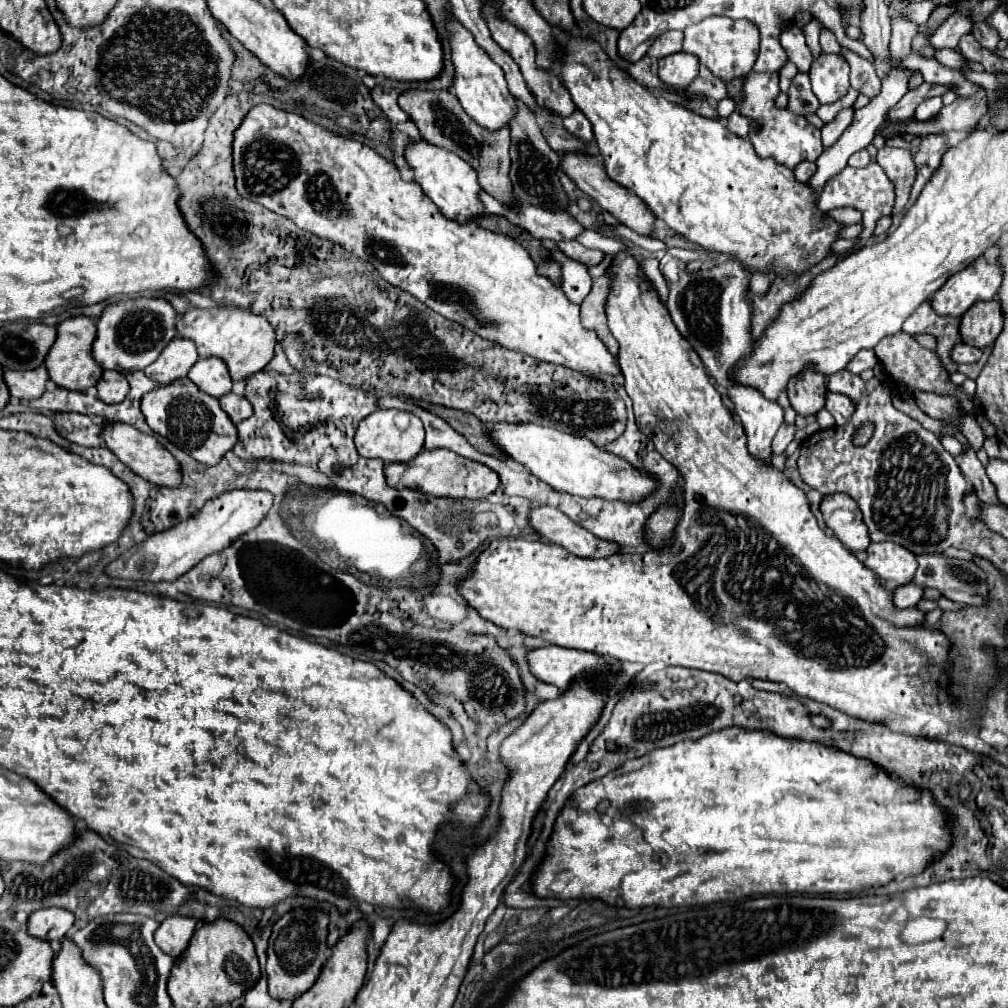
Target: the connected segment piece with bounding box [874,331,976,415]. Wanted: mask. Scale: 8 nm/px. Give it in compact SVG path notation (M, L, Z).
M896 333L894 337L884 337L876 347L874 353L880 361L880 365L884 367L884 373L888 379L898 379L902 381L908 389L918 389L918 391L926 391L926 393L936 393L936 395L950 395L958 399L960 409L964 411L964 415L976 415L976 405L974 399L962 391L960 385L954 385L950 381L950 373L944 369L940 357L934 351L928 351L924 347L920 347L908 333Z

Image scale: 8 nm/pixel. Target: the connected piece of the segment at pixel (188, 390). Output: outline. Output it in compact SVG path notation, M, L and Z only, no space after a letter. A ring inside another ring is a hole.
M178 379L170 385L160 385L142 397L142 413L150 429L182 451L190 453L200 463L216 465L234 447L238 431L230 417L220 409L216 397L202 393L190 379Z

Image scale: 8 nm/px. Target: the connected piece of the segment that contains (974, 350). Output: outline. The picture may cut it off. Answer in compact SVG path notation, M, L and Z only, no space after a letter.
M958 343L954 347L954 351L952 351L952 357L958 363L974 363L974 361L978 361L978 357L982 357L982 351L978 347L972 347L972 345L966 345L966 343Z

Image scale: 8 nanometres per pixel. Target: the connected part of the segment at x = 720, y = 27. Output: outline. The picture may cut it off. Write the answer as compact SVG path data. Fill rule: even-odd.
M706 17L698 25L690 25L684 31L684 51L698 55L700 63L706 65L722 81L732 81L736 77L742 77L742 73L750 73L758 57L758 45L758 27L750 25L744 19Z

